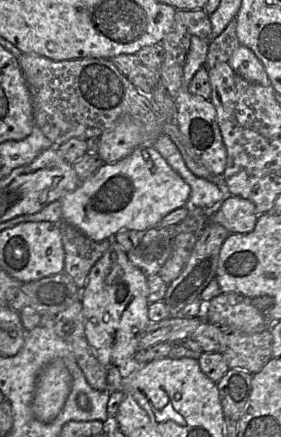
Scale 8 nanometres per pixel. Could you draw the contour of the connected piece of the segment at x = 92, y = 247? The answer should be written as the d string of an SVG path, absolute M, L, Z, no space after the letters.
M65 222L59 223L64 248L64 273L82 290L94 264L103 256L110 240L95 242Z

